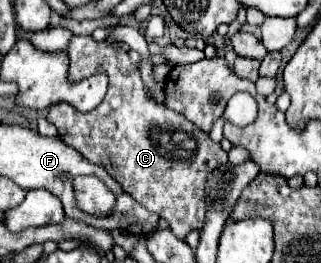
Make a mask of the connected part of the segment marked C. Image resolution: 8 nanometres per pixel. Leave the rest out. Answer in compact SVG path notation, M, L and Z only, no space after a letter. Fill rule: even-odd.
M72 36L68 42L68 56L70 56L70 80L78 82L86 76L104 72L110 78L110 86L104 100L90 112L80 112L70 104L58 104L48 108L46 116L58 128L58 136L68 146L84 154L90 162L106 168L106 172L120 184L122 192L132 196L140 206L158 212L162 220L170 224L170 230L178 238L186 238L186 234L194 228L200 230L206 218L206 202L204 202L206 176L222 162L228 162L228 154L222 150L222 146L218 142L212 142L206 132L198 130L198 126L182 118L182 114L150 100L148 96L144 96L144 92L138 92L138 88L144 88L144 84L140 80L138 66L130 62L128 52L116 50L110 42L96 42L92 36Z

